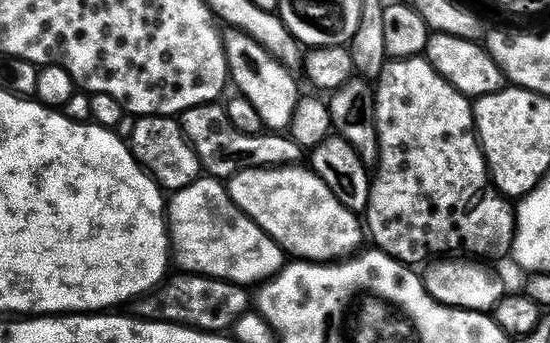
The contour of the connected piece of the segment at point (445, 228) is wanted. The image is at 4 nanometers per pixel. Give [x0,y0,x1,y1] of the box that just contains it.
[367,56,517,268]

